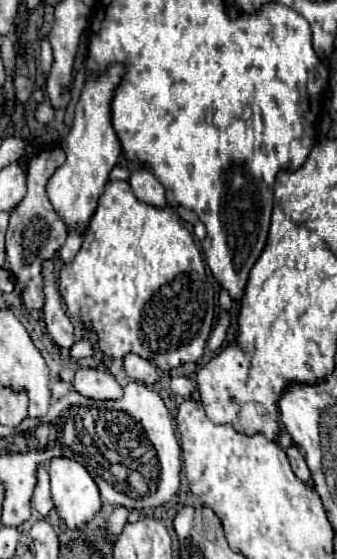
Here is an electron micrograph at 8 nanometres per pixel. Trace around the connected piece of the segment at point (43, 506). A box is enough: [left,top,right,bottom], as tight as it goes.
[32,464,54,516]

